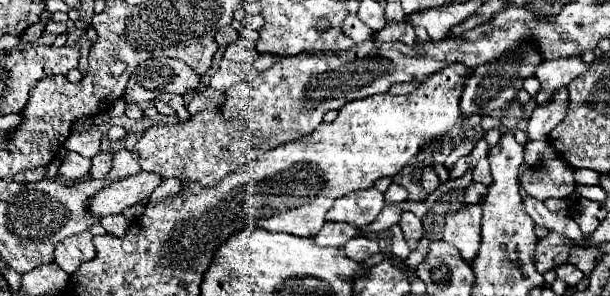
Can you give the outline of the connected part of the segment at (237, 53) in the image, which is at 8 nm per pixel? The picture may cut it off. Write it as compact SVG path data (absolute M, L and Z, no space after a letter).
M243 36L237 42L233 42L231 46L227 46L227 50L225 50L225 58L235 60L235 62L253 62L257 56L259 56L257 46Z

